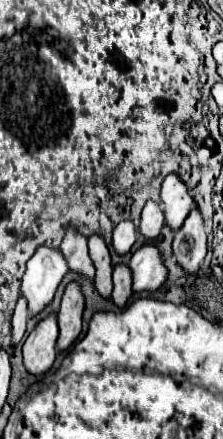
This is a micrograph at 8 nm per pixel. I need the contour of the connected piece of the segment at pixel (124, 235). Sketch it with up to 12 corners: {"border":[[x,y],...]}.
{"border":[[122,220],[114,228],[112,248],[126,254],[136,242],[136,226]]}

